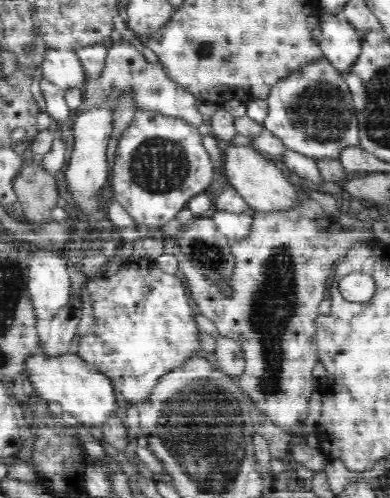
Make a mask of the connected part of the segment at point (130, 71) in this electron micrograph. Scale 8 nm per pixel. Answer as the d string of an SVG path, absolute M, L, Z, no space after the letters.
M124 39L117 43L111 42L111 46L112 48L108 50L105 69L99 79L89 78L88 82L81 87L84 102L78 112L85 112L91 106L101 106L107 97L112 97L113 102L119 102L123 93L129 93L134 99L136 111L139 109L152 110L164 116L182 119L191 125L203 125L203 116L196 106L196 96L173 81L159 63L150 64L142 52L138 52Z

